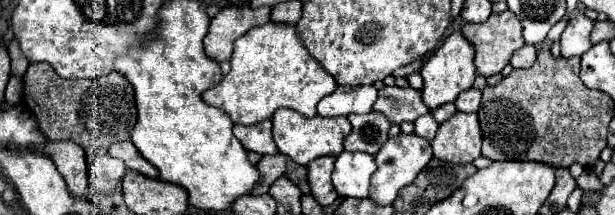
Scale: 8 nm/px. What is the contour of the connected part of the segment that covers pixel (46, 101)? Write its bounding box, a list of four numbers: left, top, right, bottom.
[23,64,137,194]

